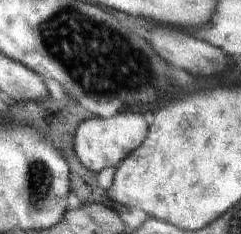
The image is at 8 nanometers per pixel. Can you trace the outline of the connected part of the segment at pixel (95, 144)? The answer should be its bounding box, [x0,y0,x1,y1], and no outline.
[74,112,149,173]

